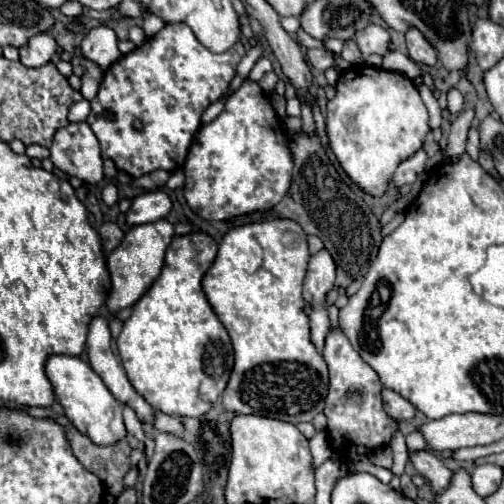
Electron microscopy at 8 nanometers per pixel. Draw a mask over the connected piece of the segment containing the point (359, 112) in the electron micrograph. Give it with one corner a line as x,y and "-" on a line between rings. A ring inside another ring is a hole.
351,66
339,74
337,94
327,102
327,136
333,154
347,176
365,192
381,196
395,168
413,156
431,132
427,108
413,82
399,74
373,66

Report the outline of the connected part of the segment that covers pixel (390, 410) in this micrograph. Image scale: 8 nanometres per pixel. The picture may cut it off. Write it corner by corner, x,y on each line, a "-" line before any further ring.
383,388
383,404
385,404
385,412
395,420
411,420
411,418
415,418
417,408
409,400
405,400
403,396
399,396
393,390

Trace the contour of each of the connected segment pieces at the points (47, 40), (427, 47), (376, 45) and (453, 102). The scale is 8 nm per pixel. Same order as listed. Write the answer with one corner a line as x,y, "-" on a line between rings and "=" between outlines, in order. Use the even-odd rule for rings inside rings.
41,32
41,34
33,36
23,48
19,48
19,56
25,66
39,68
53,58
55,50
57,50
55,38
49,32
=
413,26
407,30
407,48
409,48
409,56
417,64
433,66
437,62
435,48
429,44
429,40
423,36
423,32
417,30
417,28
413,28
=
369,24
365,26
363,30
355,32
355,42
361,50
363,56
369,56
369,54
379,54
379,56
385,56
387,54
387,44
389,44
389,32
383,28
383,26
377,26
377,24
=
449,90
447,100
449,100
449,112
451,114
459,114
463,110
463,96
459,90

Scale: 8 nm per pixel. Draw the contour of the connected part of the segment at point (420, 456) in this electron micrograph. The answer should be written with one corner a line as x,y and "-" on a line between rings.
423,450
423,452
409,454
409,460
413,462
415,470
425,480
429,480
429,484
431,484
431,488
433,488
435,494
443,494
449,488
451,478
453,478
453,470
447,468
441,458
437,458
435,454

